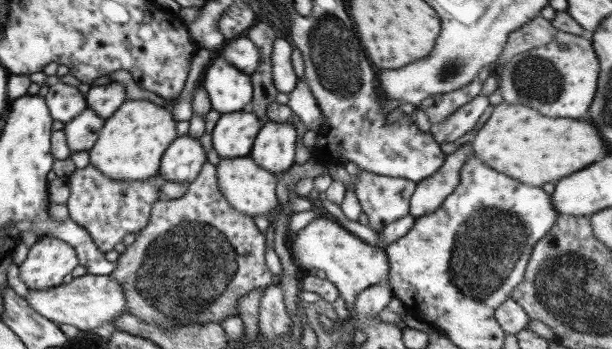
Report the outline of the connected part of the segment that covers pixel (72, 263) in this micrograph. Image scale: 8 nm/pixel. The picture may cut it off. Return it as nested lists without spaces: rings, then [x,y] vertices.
[[[41,236],[18,265],[18,276],[28,289],[45,290],[64,282],[64,276],[77,265],[75,251],[69,244]]]

